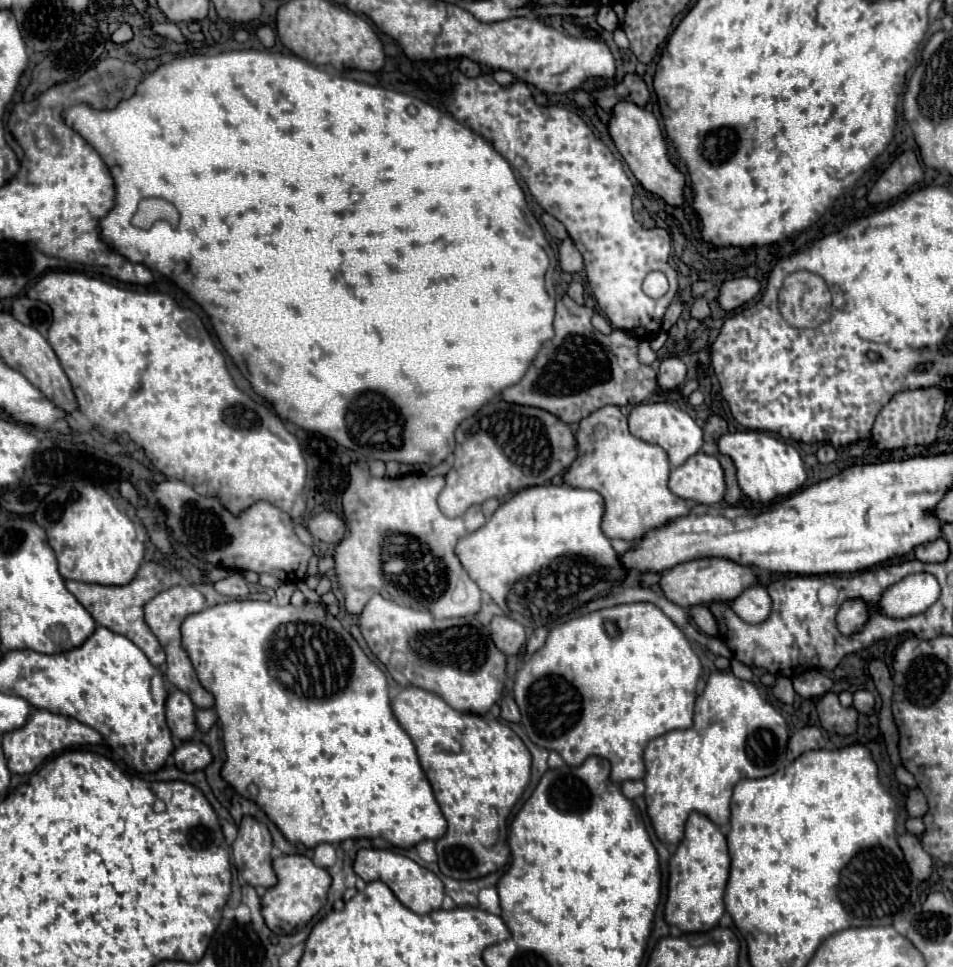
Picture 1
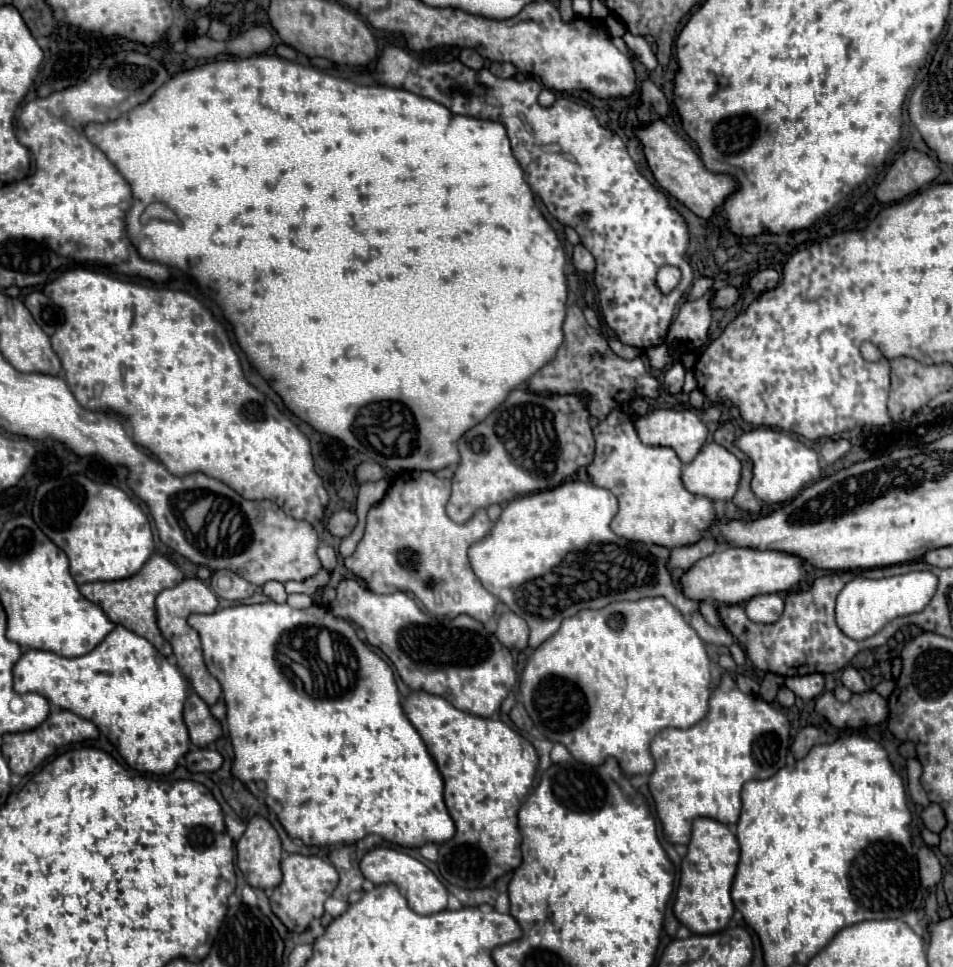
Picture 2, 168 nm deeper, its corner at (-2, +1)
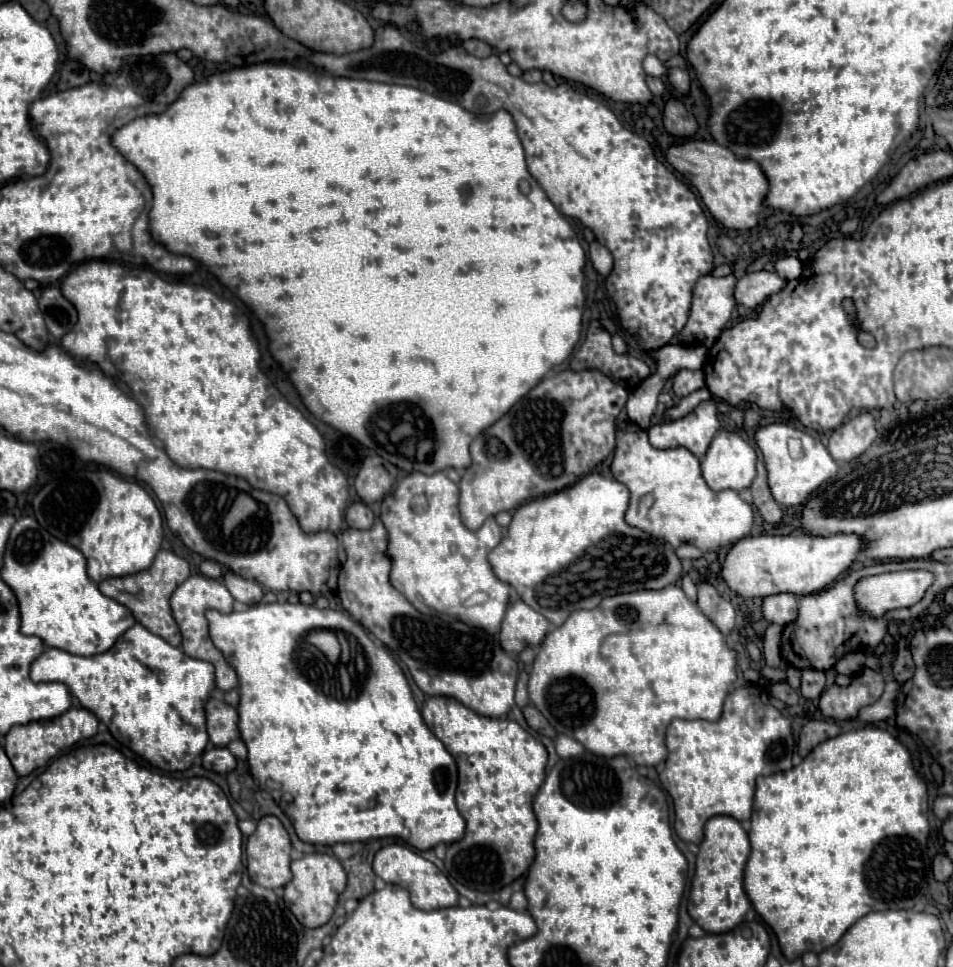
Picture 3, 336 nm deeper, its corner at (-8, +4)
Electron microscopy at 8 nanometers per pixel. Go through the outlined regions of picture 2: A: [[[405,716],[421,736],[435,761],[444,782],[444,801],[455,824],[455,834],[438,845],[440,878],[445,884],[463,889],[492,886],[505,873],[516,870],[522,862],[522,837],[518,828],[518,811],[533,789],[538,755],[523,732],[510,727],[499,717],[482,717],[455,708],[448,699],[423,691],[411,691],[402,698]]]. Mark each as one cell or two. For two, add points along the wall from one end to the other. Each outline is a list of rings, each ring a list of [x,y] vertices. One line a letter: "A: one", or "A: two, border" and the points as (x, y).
A: one

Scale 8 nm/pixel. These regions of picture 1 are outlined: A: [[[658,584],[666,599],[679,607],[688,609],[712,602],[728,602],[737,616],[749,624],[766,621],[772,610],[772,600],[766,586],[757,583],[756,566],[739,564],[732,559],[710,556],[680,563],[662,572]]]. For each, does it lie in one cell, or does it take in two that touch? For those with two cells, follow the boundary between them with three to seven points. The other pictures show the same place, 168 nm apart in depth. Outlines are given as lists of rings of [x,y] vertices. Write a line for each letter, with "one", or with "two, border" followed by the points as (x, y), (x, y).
A: two, border (757, 584), (751, 585), (729, 603)

